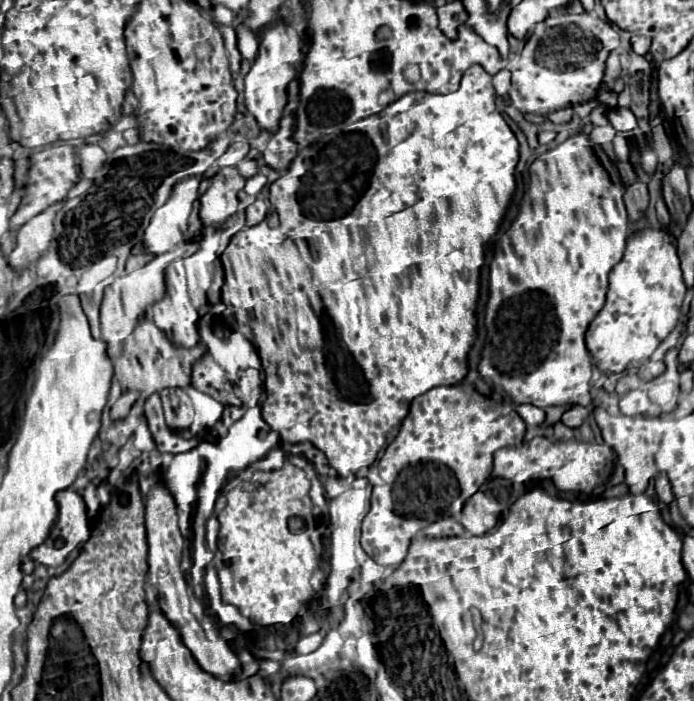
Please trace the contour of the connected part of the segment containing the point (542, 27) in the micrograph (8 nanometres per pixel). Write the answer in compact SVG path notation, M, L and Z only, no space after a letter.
M590 13L548 17L534 27L520 59L512 65L512 105L522 113L548 115L594 99L602 83L606 57L618 45L620 35L606 21Z

